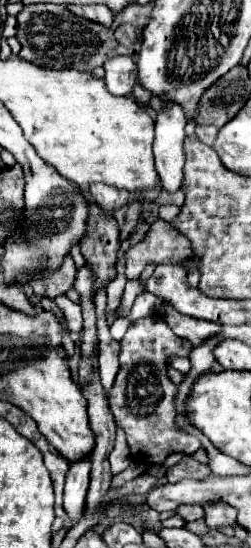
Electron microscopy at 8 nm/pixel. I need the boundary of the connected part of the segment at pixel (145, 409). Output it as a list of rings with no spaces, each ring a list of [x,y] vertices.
[[[159,314],[135,320],[129,326],[125,338],[121,340],[121,366],[109,396],[109,408],[115,416],[117,426],[125,430],[131,456],[143,464],[163,464],[165,458],[173,452],[193,454],[201,446],[201,442],[195,436],[185,434],[175,424],[177,386],[167,376],[169,358],[189,356],[189,350],[191,342],[177,338]]]

